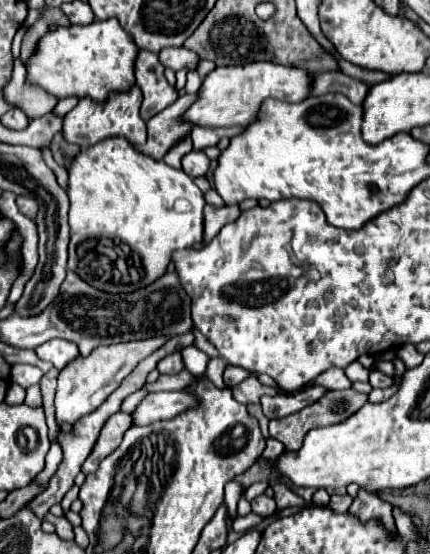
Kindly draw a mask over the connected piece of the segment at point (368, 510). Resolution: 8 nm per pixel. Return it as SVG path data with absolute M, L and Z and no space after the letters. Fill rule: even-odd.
M359 490L357 498L353 500L349 510L355 512L361 520L379 518L387 530L395 530L395 522L393 522L393 516L391 516L391 504L381 500L377 492Z

